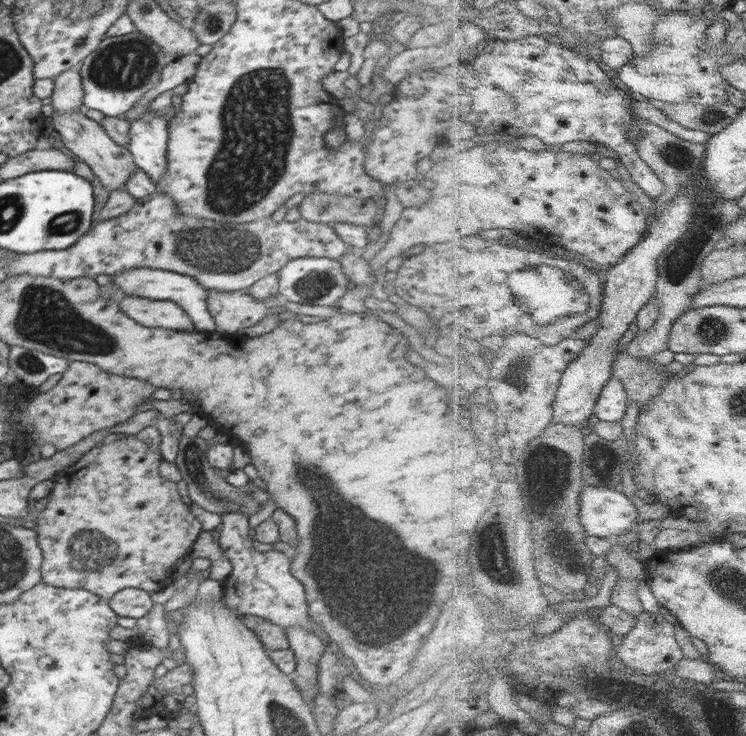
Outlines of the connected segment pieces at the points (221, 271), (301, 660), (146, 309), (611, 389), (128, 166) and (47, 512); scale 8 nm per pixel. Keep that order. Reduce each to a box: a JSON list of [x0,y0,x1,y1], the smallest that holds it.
[[5,190,358,292],[287,627,324,704],[118,294,194,332],[595,373,629,422],[50,110,138,191],[34,434,202,599]]

